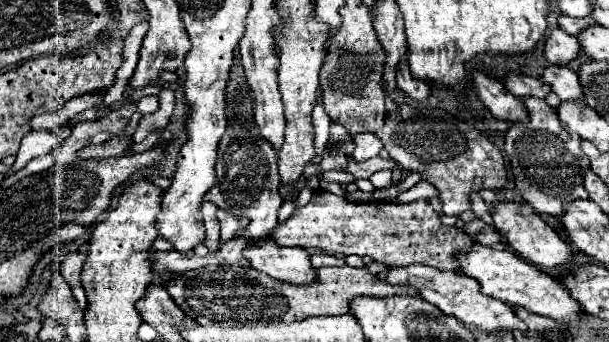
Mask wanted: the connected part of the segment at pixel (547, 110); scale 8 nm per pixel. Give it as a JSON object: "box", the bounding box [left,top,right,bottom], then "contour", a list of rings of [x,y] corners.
{"box":[505,96,589,216],"contour":[[[527,96],[523,104],[529,112],[527,122],[511,122],[505,134],[505,154],[515,176],[517,194],[529,202],[535,212],[559,216],[575,198],[587,198],[583,190],[583,170],[589,166],[587,156],[581,152],[579,138],[565,132],[555,118],[555,110],[541,98]]]}

